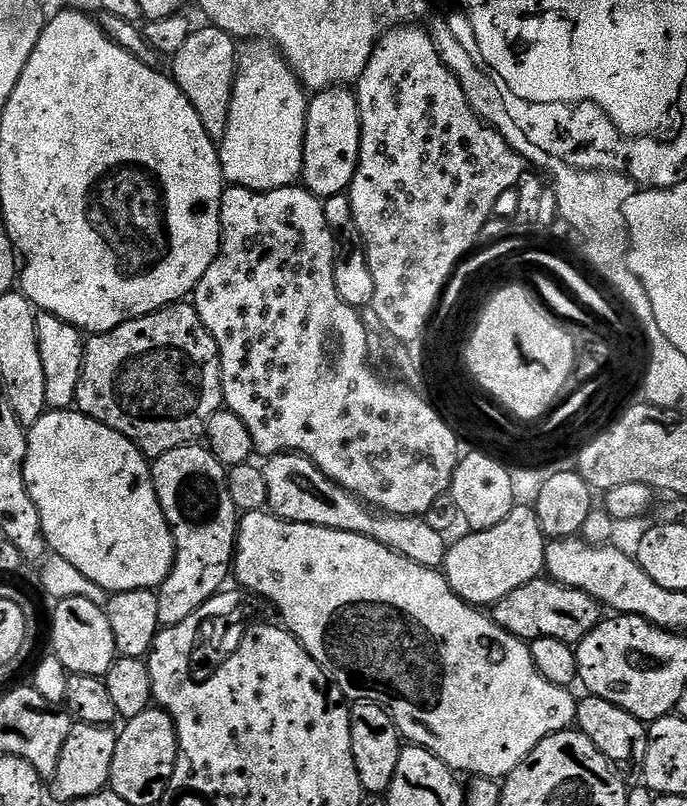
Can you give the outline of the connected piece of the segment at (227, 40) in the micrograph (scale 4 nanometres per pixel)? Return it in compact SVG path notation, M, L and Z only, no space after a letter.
M211 26L203 27L192 30L181 49L171 57L170 76L194 106L206 134L212 137L213 141L219 142L226 134L230 118L230 102L236 85L238 48L236 52L237 41L229 32Z

